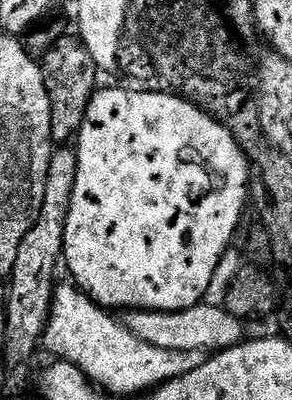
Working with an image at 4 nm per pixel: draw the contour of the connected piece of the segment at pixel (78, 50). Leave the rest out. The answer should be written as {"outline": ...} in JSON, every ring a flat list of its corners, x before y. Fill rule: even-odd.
{"outline":[[78,37,58,39,42,56,41,66,51,102,51,141,52,144,63,145,68,142,70,135,72,138,79,134,79,126,83,124,87,107,97,90,97,68,89,49]]}

